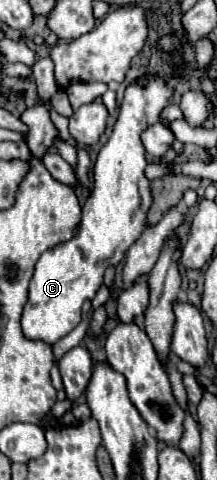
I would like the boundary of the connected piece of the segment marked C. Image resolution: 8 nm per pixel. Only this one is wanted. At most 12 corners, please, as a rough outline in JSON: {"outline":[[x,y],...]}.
{"outline":[[126,89],[74,239],[40,255],[22,313],[54,345],[144,231],[140,133],[172,89]]}

